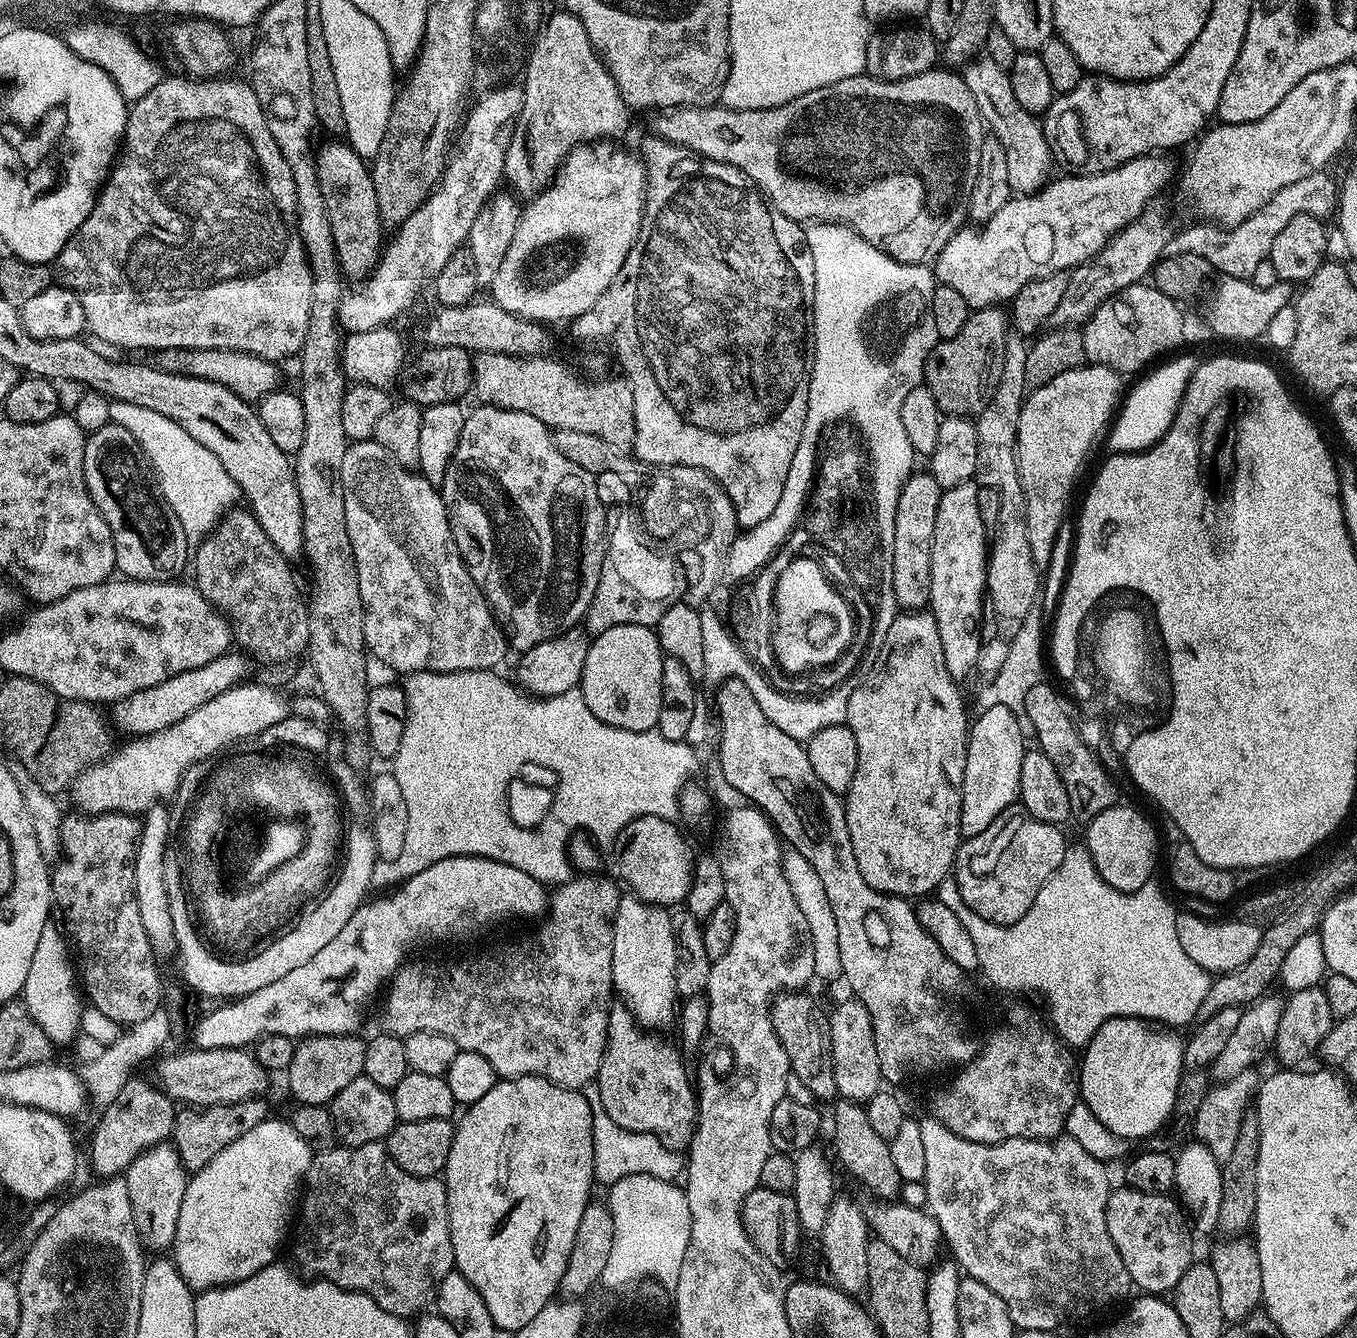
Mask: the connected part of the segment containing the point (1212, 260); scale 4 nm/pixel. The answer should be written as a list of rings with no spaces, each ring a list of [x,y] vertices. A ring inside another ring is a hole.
[[[1327,171],[1315,172],[1302,178],[1302,182],[1282,186],[1282,190],[1278,190],[1278,194],[1274,194],[1274,198],[1270,198],[1270,202],[1266,202],[1266,206],[1262,206],[1254,214],[1250,214],[1250,218],[1231,225],[1229,228],[1217,226],[1212,222],[1203,222],[1204,224],[1196,224],[1193,228],[1186,229],[1185,232],[1177,231],[1170,238],[1170,242],[1166,242],[1164,256],[1173,256],[1183,252],[1198,254],[1202,258],[1206,258],[1208,265],[1215,271],[1217,268],[1220,276],[1233,276],[1239,280],[1249,279],[1254,274],[1258,262],[1267,260],[1270,246],[1274,246],[1274,238],[1278,234],[1278,230],[1282,230],[1282,226],[1286,226],[1286,222],[1290,222],[1290,218],[1294,218],[1300,212],[1328,218],[1331,212],[1333,215],[1337,211],[1338,184],[1337,181],[1332,181],[1328,175]]]

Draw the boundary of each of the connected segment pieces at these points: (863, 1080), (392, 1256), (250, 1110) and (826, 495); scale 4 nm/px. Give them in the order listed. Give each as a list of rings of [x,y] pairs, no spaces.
[[[847,998],[828,1016],[832,1061],[834,1062],[834,1082],[836,1091],[845,1100],[866,1102],[882,1090],[880,1067],[878,1066],[878,1046],[874,1042],[874,1026],[866,1006],[855,998]]]
[[[379,1140],[353,1148],[328,1148],[313,1155],[302,1192],[298,1228],[299,1224],[296,1260],[308,1274],[352,1292],[365,1292],[382,1310],[401,1318],[419,1317],[427,1309],[424,1307],[435,1301],[442,1278],[454,1270],[448,1192],[443,1179],[406,1174],[406,1170],[390,1158],[387,1143]]]
[[[263,1099],[247,1100],[241,1104],[215,1104],[213,1108],[197,1110],[191,1106],[184,1106],[176,1113],[176,1121],[172,1127],[171,1143],[180,1156],[180,1163],[189,1173],[195,1174],[204,1168],[230,1142],[242,1138],[246,1130],[254,1130],[258,1122],[269,1119],[270,1112],[264,1105]]]
[[[813,223],[806,235],[808,249],[814,258],[816,293],[812,303],[812,377],[802,442],[798,442],[794,462],[790,462],[790,474],[786,474],[786,486],[782,490],[782,498],[778,498],[778,506],[774,506],[774,514],[770,514],[766,522],[747,529],[731,541],[710,602],[702,608],[702,650],[706,653],[704,670],[707,679],[724,680],[727,676],[733,676],[741,680],[752,695],[751,703],[760,708],[762,714],[766,714],[766,718],[778,726],[778,730],[801,742],[807,742],[814,734],[818,734],[818,730],[826,730],[847,721],[849,689],[844,686],[834,688],[819,698],[778,694],[768,679],[768,667],[759,665],[757,653],[748,652],[744,645],[746,630],[741,624],[734,623],[738,608],[748,606],[746,594],[753,591],[741,586],[736,580],[756,576],[758,564],[762,560],[772,558],[774,552],[789,550],[793,547],[792,540],[800,540],[802,548],[808,548],[808,557],[804,560],[812,560],[809,569],[820,564],[820,556],[824,556],[824,564],[828,564],[828,585],[832,584],[832,588],[826,592],[829,599],[839,597],[843,606],[844,584],[848,584],[848,588],[852,588],[852,592],[864,600],[864,606],[869,606],[873,637],[883,638],[886,630],[890,630],[890,622],[894,622],[898,611],[897,605],[892,602],[879,605],[874,594],[880,588],[880,575],[883,572],[885,575],[890,560],[889,544],[894,534],[898,494],[914,471],[912,463],[918,460],[918,453],[910,446],[910,438],[906,438],[906,430],[902,426],[902,402],[910,390],[924,384],[924,367],[928,355],[940,339],[938,330],[934,330],[934,314],[930,310],[932,291],[937,281],[928,264],[899,264],[839,224]]]

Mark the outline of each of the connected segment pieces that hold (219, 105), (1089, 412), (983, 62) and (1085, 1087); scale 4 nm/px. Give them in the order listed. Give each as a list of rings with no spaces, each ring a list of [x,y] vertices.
[[[176,76],[169,80],[168,77],[160,79],[154,90],[135,100],[129,107],[122,147],[96,197],[96,204],[86,222],[82,222],[80,229],[70,237],[54,261],[59,283],[75,292],[82,302],[87,331],[92,331],[98,339],[116,348],[217,348],[248,352],[251,356],[273,362],[281,362],[287,356],[295,357],[302,343],[302,330],[308,327],[312,305],[312,267],[308,265],[304,243],[300,240],[300,231],[292,217],[294,189],[290,166],[286,158],[282,158],[282,150],[266,126],[264,111],[251,83],[244,81],[243,84],[233,78],[183,79]]]
[[[1088,362],[1074,370],[1066,370],[1066,374],[1058,374],[1058,378],[1027,393],[1016,431],[1016,465],[1026,502],[1026,538],[1030,541],[1030,558],[1034,558],[1037,570],[1045,570],[1050,566],[1058,530],[1066,521],[1064,511],[1068,508],[1076,475],[1079,474],[1096,435],[1105,431],[1106,425],[1113,419],[1114,409],[1121,403],[1120,380],[1121,373],[1115,372],[1113,368]]]
[[[987,54],[968,60],[963,65],[962,75],[966,86],[970,86],[970,94],[974,94],[974,102],[978,102],[978,110],[987,131],[995,136],[1002,150],[1006,150],[1006,171],[1010,174],[1013,193],[1039,192],[1053,175],[1054,159],[1052,147],[1044,136],[1043,123],[1022,110],[1022,105],[1016,101],[1014,89],[1010,87],[1008,70],[998,66],[998,62],[994,62]]]
[[[1119,1016],[1118,1018],[1110,1018],[1106,1022],[1102,1022],[1102,1026],[1098,1026],[1098,1030],[1094,1034],[1094,1038],[1090,1038],[1090,1042],[1083,1049],[1082,1055],[1078,1060],[1078,1096],[1086,1106],[1090,1108],[1090,1113],[1094,1114],[1094,1118],[1101,1122],[1106,1130],[1124,1142],[1130,1140],[1140,1140],[1143,1136],[1152,1136],[1164,1123],[1169,1119],[1173,1119],[1176,1111],[1176,1091],[1178,1090],[1178,1082],[1180,1075],[1184,1073],[1184,1040],[1181,1039],[1175,1031],[1169,1030],[1164,1026],[1157,1026],[1155,1023],[1147,1020],[1138,1020],[1134,1016]]]

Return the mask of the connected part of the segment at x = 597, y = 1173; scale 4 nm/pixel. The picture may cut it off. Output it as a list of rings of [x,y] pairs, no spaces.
[[[593,1082],[585,1084],[585,1096],[590,1099],[592,1111],[592,1133],[594,1134],[594,1180],[597,1185],[611,1186],[630,1174],[650,1174],[654,1178],[675,1181],[676,1175],[686,1168],[686,1156],[683,1151],[668,1148],[654,1134],[626,1130],[606,1114],[598,1086]]]

